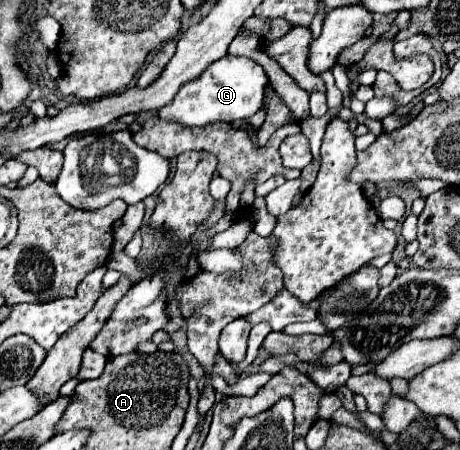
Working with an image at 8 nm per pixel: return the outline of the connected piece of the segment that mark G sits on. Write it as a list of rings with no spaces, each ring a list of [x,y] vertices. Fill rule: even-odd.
[[[224,56],[210,64],[198,80],[182,86],[172,104],[158,110],[164,120],[176,120],[184,126],[206,126],[210,122],[248,120],[262,108],[268,76],[260,64],[242,56]]]

